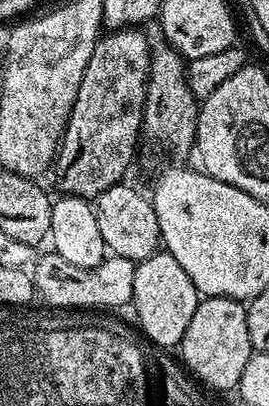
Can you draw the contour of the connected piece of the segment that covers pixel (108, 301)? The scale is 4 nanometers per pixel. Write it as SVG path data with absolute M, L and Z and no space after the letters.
M54 251L41 254L34 260L31 276L36 292L49 307L59 309L75 307L125 307L132 304L133 277L136 264L129 258L108 256L101 265L85 268L69 264Z

